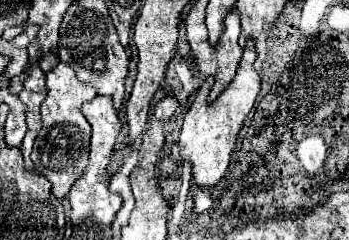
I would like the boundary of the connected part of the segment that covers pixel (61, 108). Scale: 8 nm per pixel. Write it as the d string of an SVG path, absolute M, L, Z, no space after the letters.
M60 63L50 73L46 73L48 95L42 101L42 129L34 141L32 161L50 183L52 195L64 199L70 191L70 185L84 173L88 165L88 145L90 145L90 123L82 115L82 105L96 97L96 91L90 85L82 85L76 79L76 73L70 65Z

